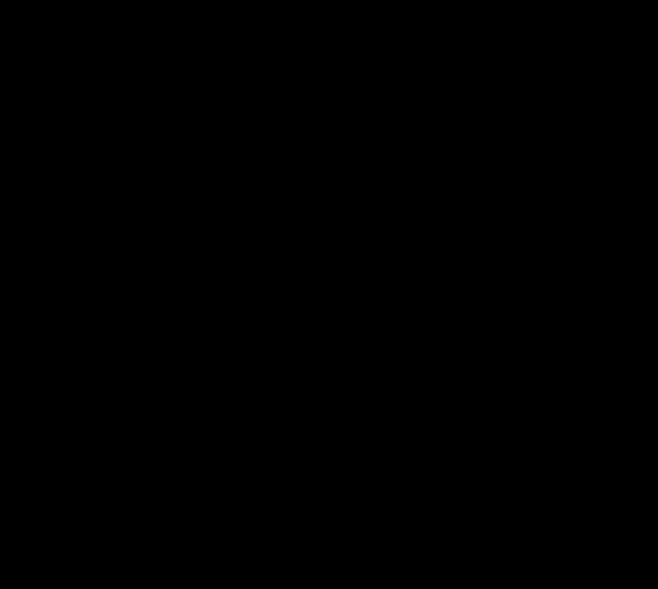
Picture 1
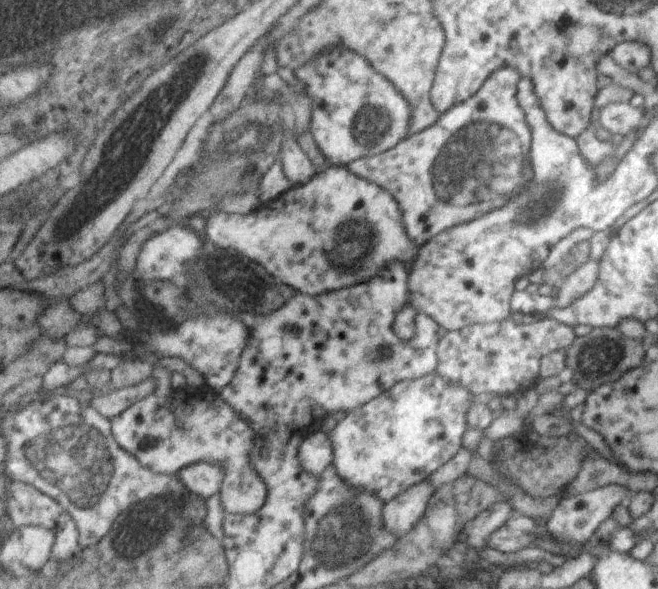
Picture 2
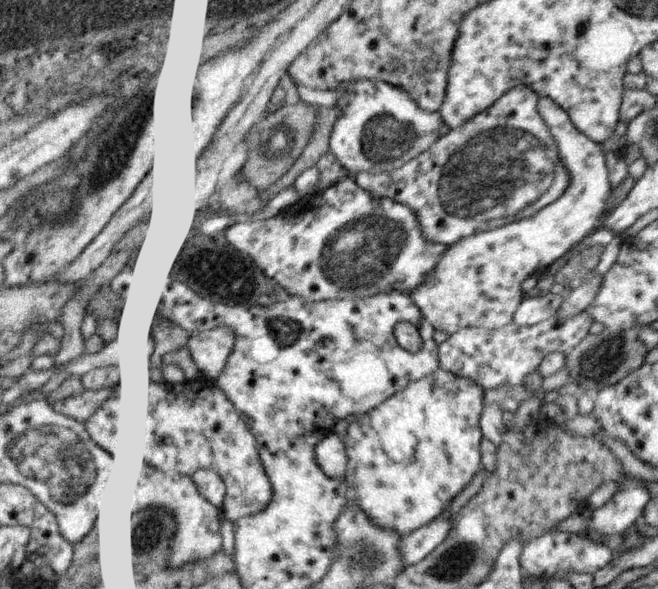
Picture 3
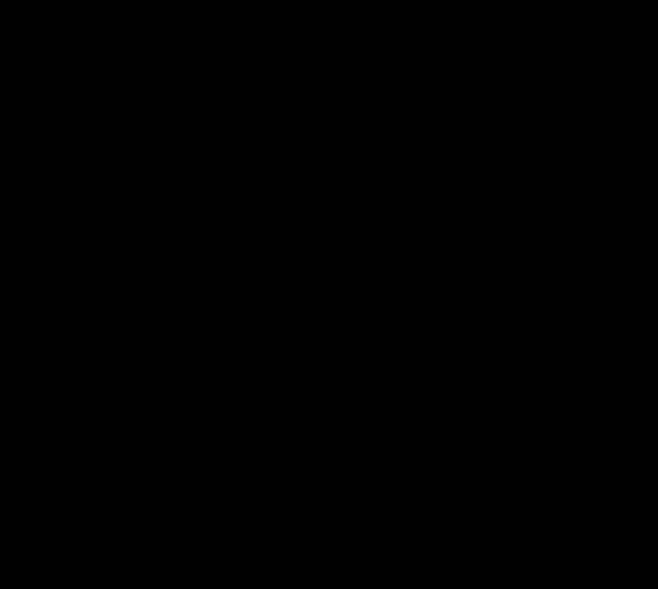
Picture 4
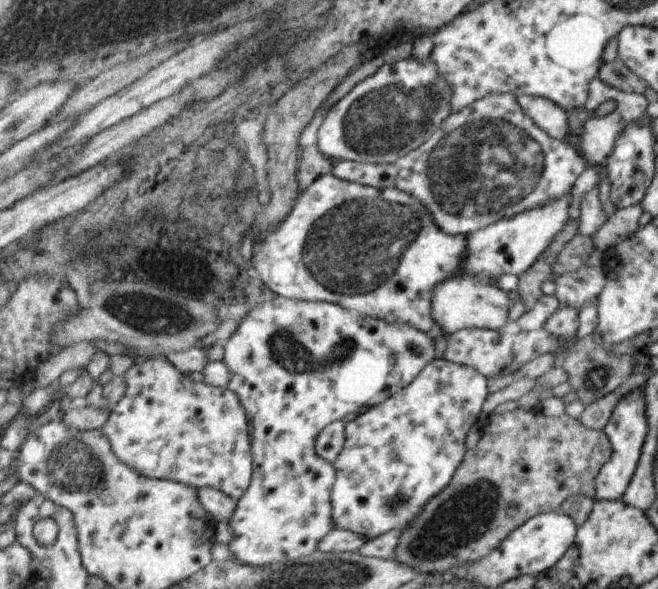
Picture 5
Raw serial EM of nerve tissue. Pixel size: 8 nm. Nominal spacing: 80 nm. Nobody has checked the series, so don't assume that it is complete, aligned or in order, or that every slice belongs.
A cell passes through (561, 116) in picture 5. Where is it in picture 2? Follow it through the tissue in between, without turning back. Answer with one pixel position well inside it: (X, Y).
(467, 276)

